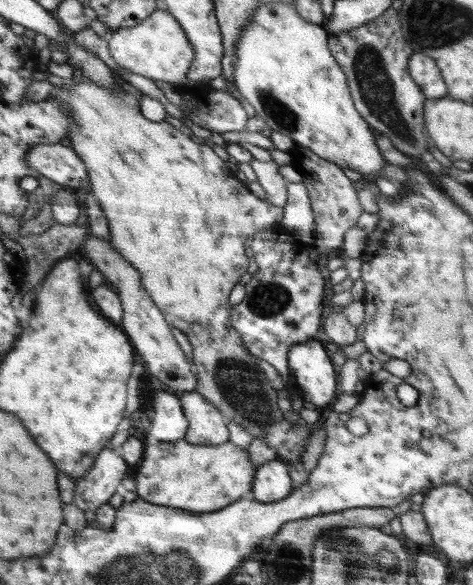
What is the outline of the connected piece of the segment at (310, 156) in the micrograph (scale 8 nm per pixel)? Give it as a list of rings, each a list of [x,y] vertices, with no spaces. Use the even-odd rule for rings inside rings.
[[[295,143],[293,150],[294,169],[300,169],[302,172],[302,182],[307,188],[310,204],[315,216],[314,231],[315,238],[312,240],[315,249],[319,253],[329,253],[335,247],[343,243],[343,235],[349,227],[353,227],[359,219],[359,215],[363,213],[363,207],[357,199],[357,191],[353,187],[353,181],[345,177],[342,169],[332,161],[321,159],[315,152]]]

